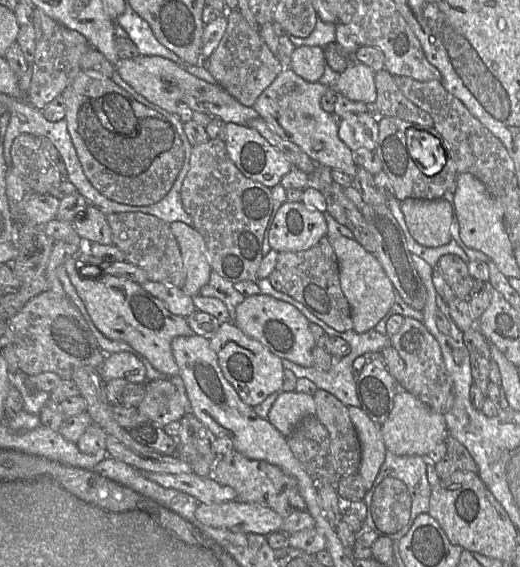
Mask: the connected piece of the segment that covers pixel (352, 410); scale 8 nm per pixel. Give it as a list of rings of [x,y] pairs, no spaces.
[[[349,406],[348,412],[361,444],[359,474],[368,491],[385,461],[387,448],[382,437],[381,425],[373,422],[361,407]]]

